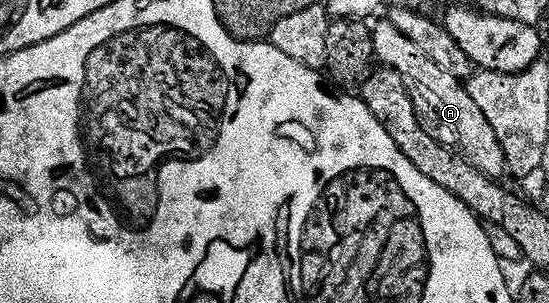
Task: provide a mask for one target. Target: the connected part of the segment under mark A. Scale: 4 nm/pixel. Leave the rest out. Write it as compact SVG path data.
M388 21L373 24L374 58L383 67L390 67L404 81L408 93L412 97L412 105L416 109L416 117L420 125L440 145L450 148L464 156L469 163L476 165L490 179L501 180L507 174L504 149L500 149L500 141L496 141L496 133L492 133L492 125L488 125L488 117L480 113L480 105L472 101L466 91L463 80L452 77L452 73L444 73L428 53L422 52L413 41L408 41L396 25Z

